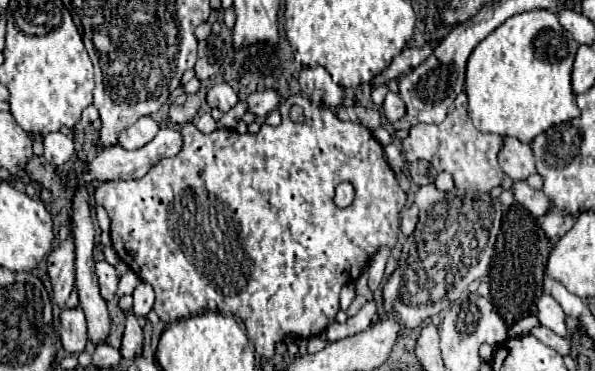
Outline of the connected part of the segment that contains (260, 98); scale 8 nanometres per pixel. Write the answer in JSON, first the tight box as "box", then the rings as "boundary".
{"box":[247,89,279,117],"boundary":[[[267,89],[263,93],[251,93],[247,97],[247,111],[251,111],[255,117],[265,117],[277,105],[279,105],[279,93],[273,89]]]}

